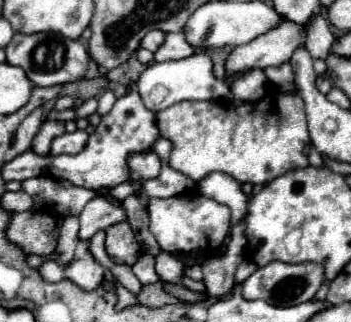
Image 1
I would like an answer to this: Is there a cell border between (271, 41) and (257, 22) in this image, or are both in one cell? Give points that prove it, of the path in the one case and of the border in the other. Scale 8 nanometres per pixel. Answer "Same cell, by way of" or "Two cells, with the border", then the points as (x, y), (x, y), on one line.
Two cells, with the border (234, 48), (250, 43), (253, 39), (281, 25), (284, 20)

